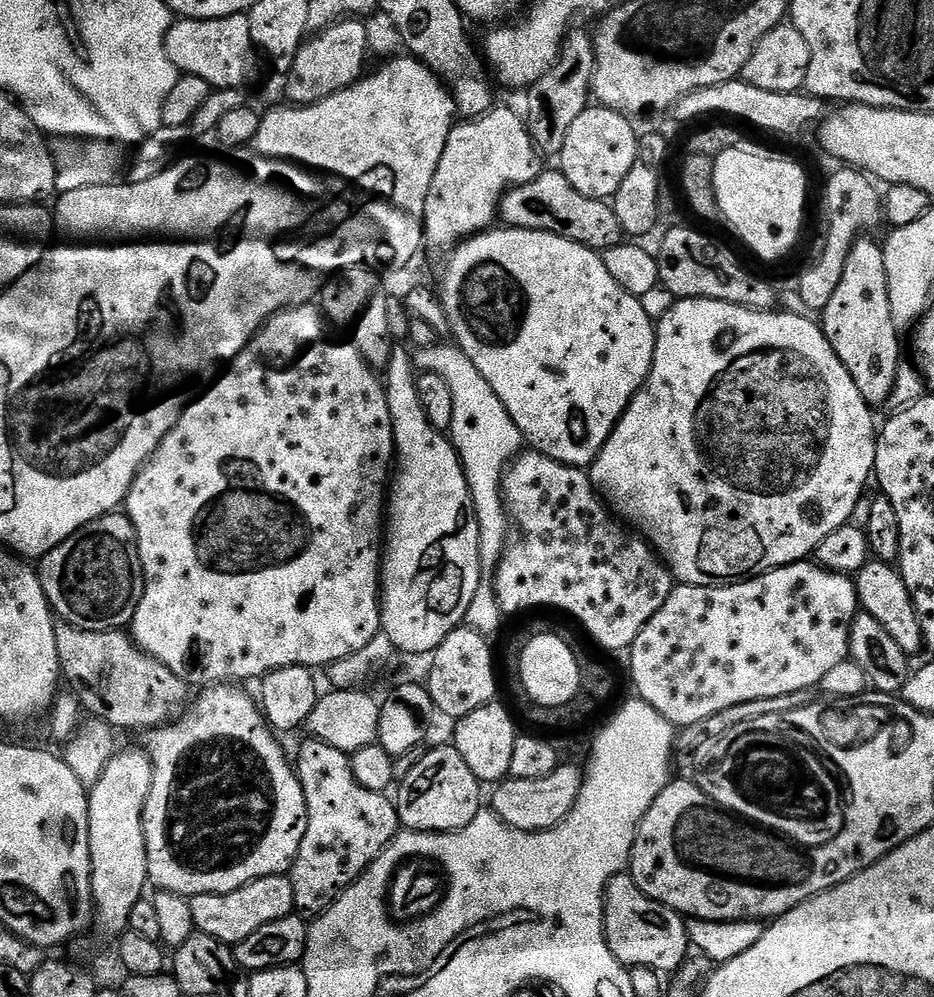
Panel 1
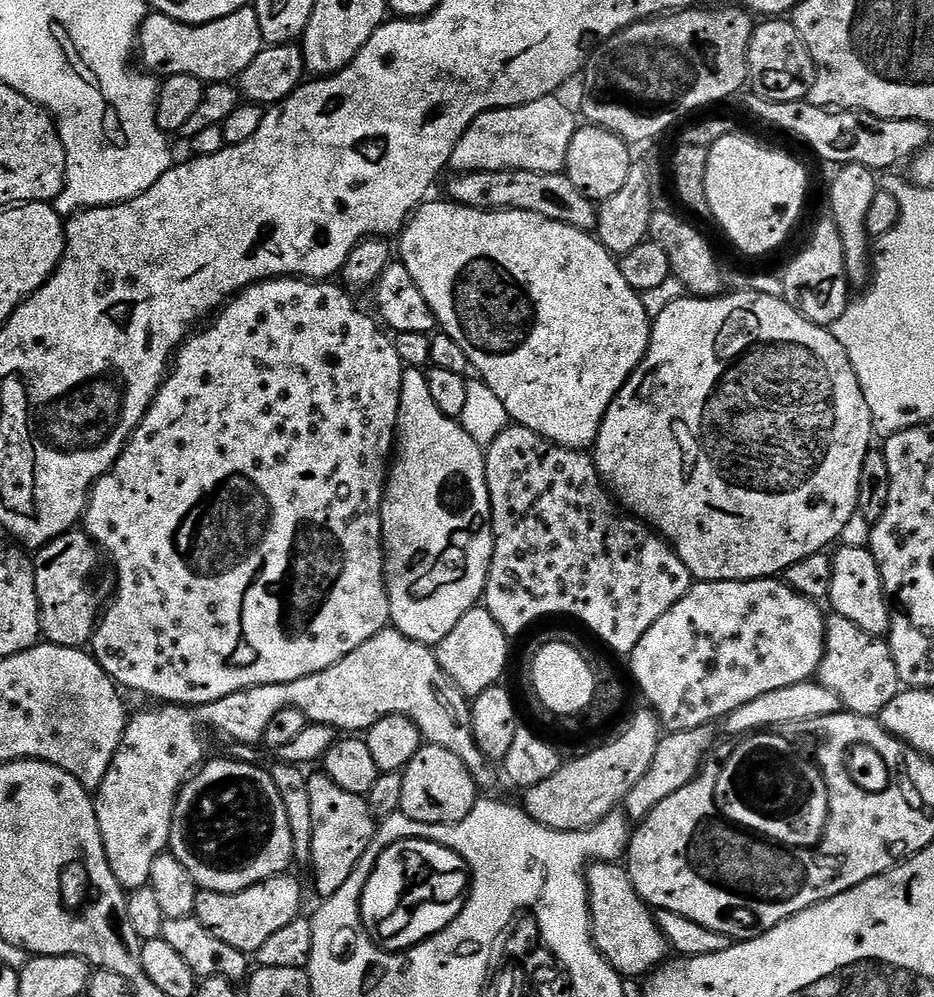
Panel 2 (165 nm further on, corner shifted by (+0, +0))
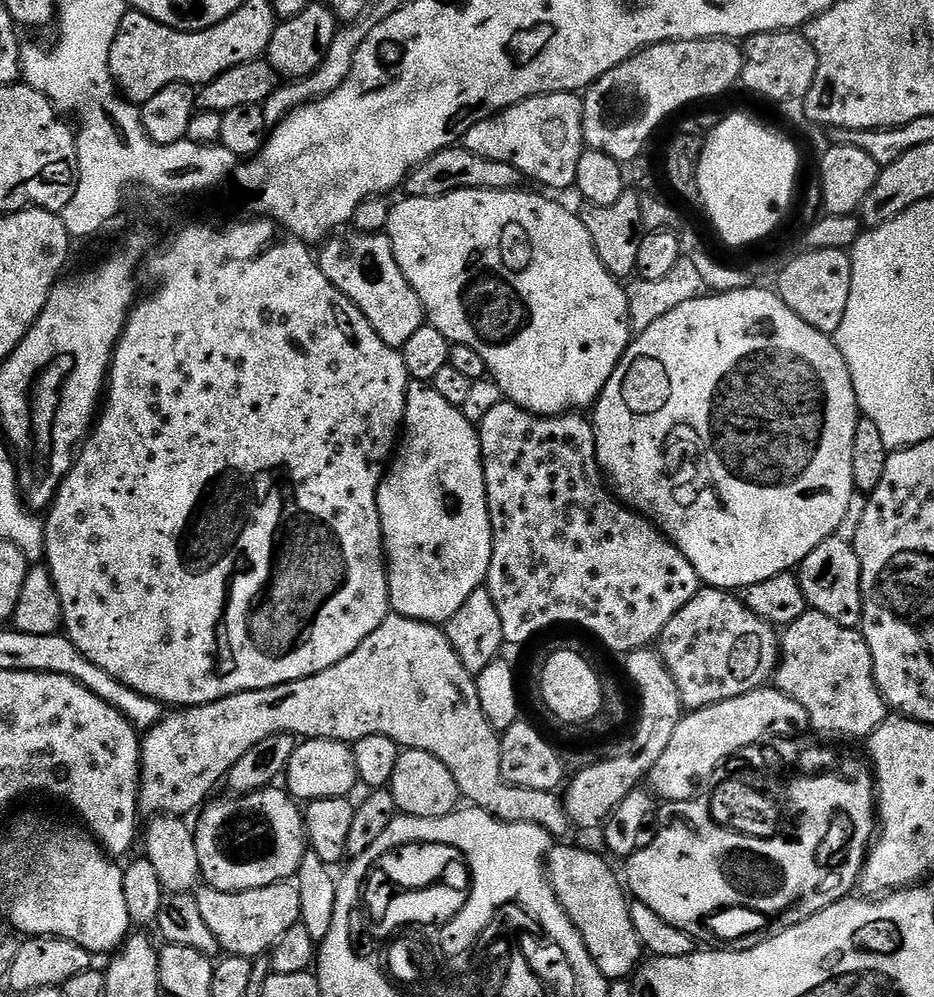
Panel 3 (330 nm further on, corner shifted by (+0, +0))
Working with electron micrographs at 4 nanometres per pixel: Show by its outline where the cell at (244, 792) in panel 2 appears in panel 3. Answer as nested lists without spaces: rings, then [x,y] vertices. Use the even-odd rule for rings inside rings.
[[[280,786],[259,788],[256,792],[232,794],[229,797],[229,800],[213,799],[199,813],[200,821],[195,821],[194,824],[198,866],[203,883],[223,892],[245,892],[291,881],[302,866],[304,853],[310,848],[301,805]]]

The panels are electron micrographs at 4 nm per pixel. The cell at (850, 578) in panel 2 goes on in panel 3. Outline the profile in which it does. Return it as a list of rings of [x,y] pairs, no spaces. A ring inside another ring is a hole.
[[[838,534],[826,538],[817,548],[810,550],[810,554],[806,554],[806,558],[798,565],[798,575],[811,611],[826,614],[826,618],[834,618],[838,626],[859,628],[862,622],[862,570],[851,540],[844,540]]]

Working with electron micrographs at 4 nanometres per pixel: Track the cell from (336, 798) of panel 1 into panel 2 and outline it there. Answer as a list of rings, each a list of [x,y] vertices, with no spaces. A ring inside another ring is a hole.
[[[317,774],[308,780],[306,806],[314,814],[314,842],[312,843],[312,884],[320,898],[338,894],[346,886],[346,878],[354,874],[354,866],[366,854],[376,836],[377,817],[372,815],[365,797],[342,790],[329,776]]]

